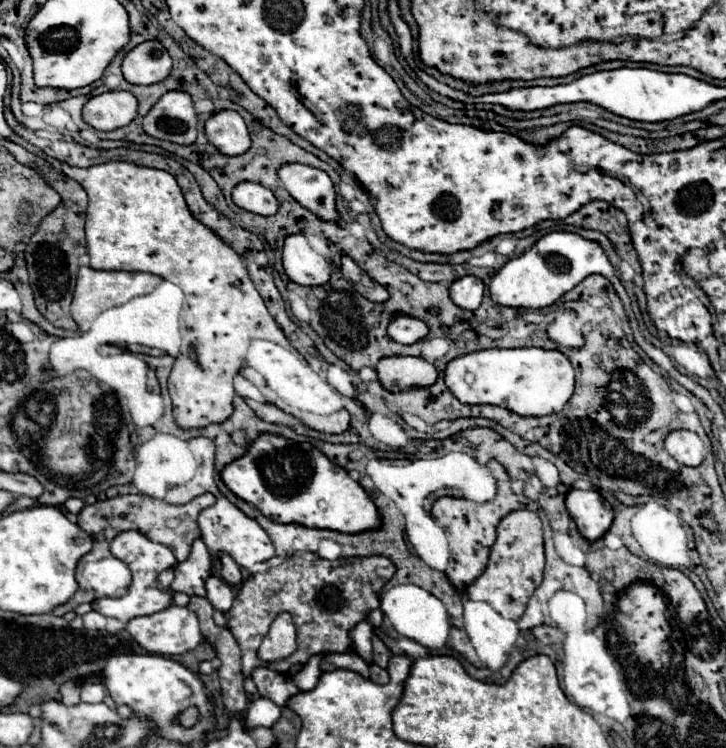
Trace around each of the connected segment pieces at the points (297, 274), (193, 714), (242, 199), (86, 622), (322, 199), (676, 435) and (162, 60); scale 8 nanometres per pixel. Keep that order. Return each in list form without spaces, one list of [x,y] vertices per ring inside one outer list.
[[[291,234],[285,238],[283,268],[293,282],[303,286],[321,286],[331,274],[327,258],[317,254],[303,234]]]
[[[193,706],[187,708],[187,710],[183,710],[183,714],[179,714],[177,722],[179,722],[181,726],[187,726],[187,728],[195,726],[195,722],[199,722],[199,710],[195,710]]]
[[[241,182],[239,186],[235,186],[233,202],[239,208],[245,208],[245,210],[249,210],[253,214],[261,214],[261,216],[275,214],[277,206],[279,206],[273,192],[255,182]]]
[[[91,610],[89,614],[83,614],[83,626],[85,626],[87,630],[103,630],[105,624],[107,624],[107,618],[101,616],[101,614],[95,612],[95,610]]]
[[[287,162],[277,170],[277,176],[285,190],[307,210],[315,212],[323,220],[337,222],[335,210],[335,188],[331,178],[313,166]]]
[[[675,430],[665,438],[667,452],[683,466],[699,466],[705,458],[701,438],[689,430]]]
[[[157,40],[141,42],[123,58],[121,72],[129,84],[149,86],[169,76],[171,56]]]

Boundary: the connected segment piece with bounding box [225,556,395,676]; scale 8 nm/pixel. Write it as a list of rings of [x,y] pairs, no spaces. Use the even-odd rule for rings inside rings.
[[[289,556],[283,564],[265,574],[251,574],[241,584],[233,608],[225,614],[229,630],[243,654],[243,674],[251,676],[257,666],[267,666],[285,674],[293,664],[305,664],[307,658],[317,652],[347,652],[349,630],[379,606],[379,592],[393,574],[395,566],[385,556],[347,558],[337,562]],[[281,612],[289,612],[293,616],[293,624],[297,628],[297,652],[277,662],[263,662],[257,656],[257,648],[275,616]]]

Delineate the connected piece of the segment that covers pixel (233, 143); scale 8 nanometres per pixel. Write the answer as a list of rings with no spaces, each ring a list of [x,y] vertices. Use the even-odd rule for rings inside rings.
[[[221,110],[205,122],[207,140],[227,156],[239,156],[249,150],[251,138],[243,118],[233,110]]]

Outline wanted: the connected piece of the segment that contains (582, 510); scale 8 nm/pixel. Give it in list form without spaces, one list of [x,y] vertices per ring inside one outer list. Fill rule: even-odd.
[[[573,488],[567,494],[567,510],[577,524],[583,538],[589,542],[599,540],[613,522],[613,508],[607,506],[603,496],[595,490],[577,490]]]

